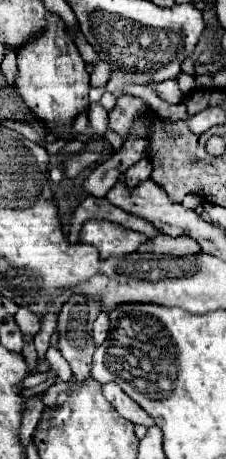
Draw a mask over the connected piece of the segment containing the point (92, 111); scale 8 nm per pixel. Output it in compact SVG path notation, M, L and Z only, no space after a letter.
M93 102L89 106L89 126L97 134L105 134L105 130L107 130L107 110L99 102Z

